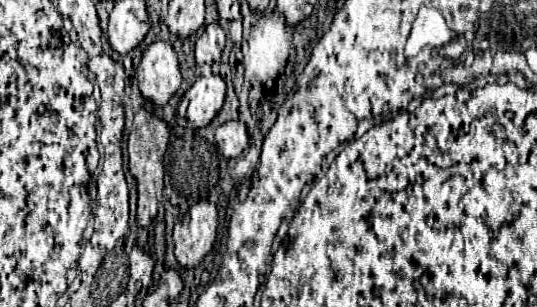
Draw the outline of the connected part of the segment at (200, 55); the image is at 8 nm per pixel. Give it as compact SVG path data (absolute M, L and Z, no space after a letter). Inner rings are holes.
M217 23L207 25L205 31L201 33L201 37L195 43L197 67L213 65L215 61L219 61L221 53L223 53L223 47L225 47L225 33L223 33L223 29Z

